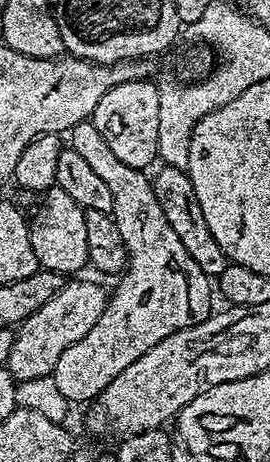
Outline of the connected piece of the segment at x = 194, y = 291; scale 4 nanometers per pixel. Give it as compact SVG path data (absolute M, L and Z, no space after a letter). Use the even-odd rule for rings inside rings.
M92 126L89 130L84 130L84 134L90 138L88 142L94 146L92 148L96 154L94 162L100 162L100 176L102 180L106 180L106 185L110 188L110 196L114 196L111 215L118 224L118 232L122 232L122 244L126 244L128 269L119 275L117 282L120 283L117 284L116 291L113 289L109 293L106 312L98 316L98 324L90 328L90 332L86 332L86 336L82 336L78 344L70 344L70 348L62 352L54 372L50 375L54 384L58 384L62 396L66 396L70 404L91 403L103 392L106 384L110 384L110 380L114 380L118 372L130 368L130 364L134 364L138 356L146 356L146 352L150 352L154 344L166 340L166 336L174 336L174 332L185 330L194 324L202 324L202 320L206 320L214 310L213 283L211 286L208 283L211 282L209 275L204 274L202 268L194 264L194 260L190 260L190 252L186 252L186 247L182 245L182 240L178 240L174 228L170 228L170 220L166 220L162 212L162 204L158 204L158 196L154 196L151 177L144 170L135 170L122 164L122 160L118 160L118 156L110 152L107 144L100 146L102 136L92 138Z

